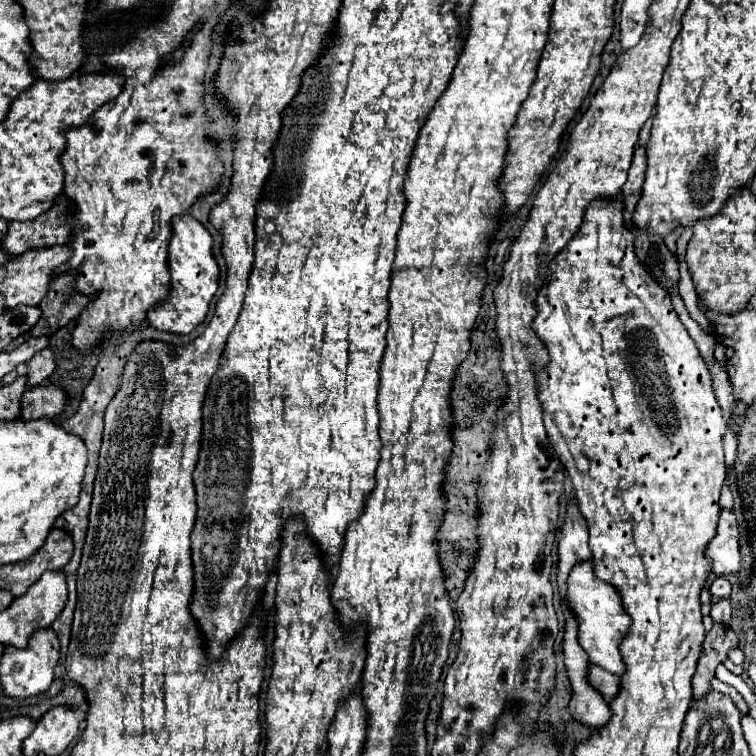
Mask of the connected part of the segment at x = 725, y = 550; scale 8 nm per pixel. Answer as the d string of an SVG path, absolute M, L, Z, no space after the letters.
M722 509L718 521L718 533L708 545L708 557L712 557L714 575L736 575L742 569L740 557L740 527L736 515Z

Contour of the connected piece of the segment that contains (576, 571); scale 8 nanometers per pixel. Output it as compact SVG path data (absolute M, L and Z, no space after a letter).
M580 563L572 569L570 577L568 577L568 605L570 609L576 613L578 619L578 641L582 645L582 649L588 653L590 663L598 665L614 675L624 675L626 665L622 661L620 655L620 643L626 637L626 633L630 631L632 619L626 613L624 605L622 605L622 597L616 591L616 587L612 587L606 581L600 581L594 575L592 563Z

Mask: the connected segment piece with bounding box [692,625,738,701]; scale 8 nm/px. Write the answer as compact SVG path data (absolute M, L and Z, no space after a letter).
M714 625L706 633L706 641L702 645L702 655L698 659L698 669L692 677L694 701L700 701L710 691L710 681L714 679L714 671L720 663L726 661L728 651L738 647L738 635L726 625Z

